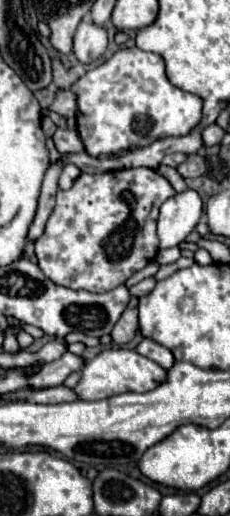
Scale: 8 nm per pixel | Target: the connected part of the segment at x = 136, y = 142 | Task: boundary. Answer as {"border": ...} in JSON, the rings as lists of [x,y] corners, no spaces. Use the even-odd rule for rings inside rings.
{"border":[[[138,47],[116,51],[106,63],[76,81],[72,91],[78,95],[78,133],[92,157],[146,147],[164,137],[188,135],[202,119],[202,99],[174,87],[164,73],[162,57]]]}

